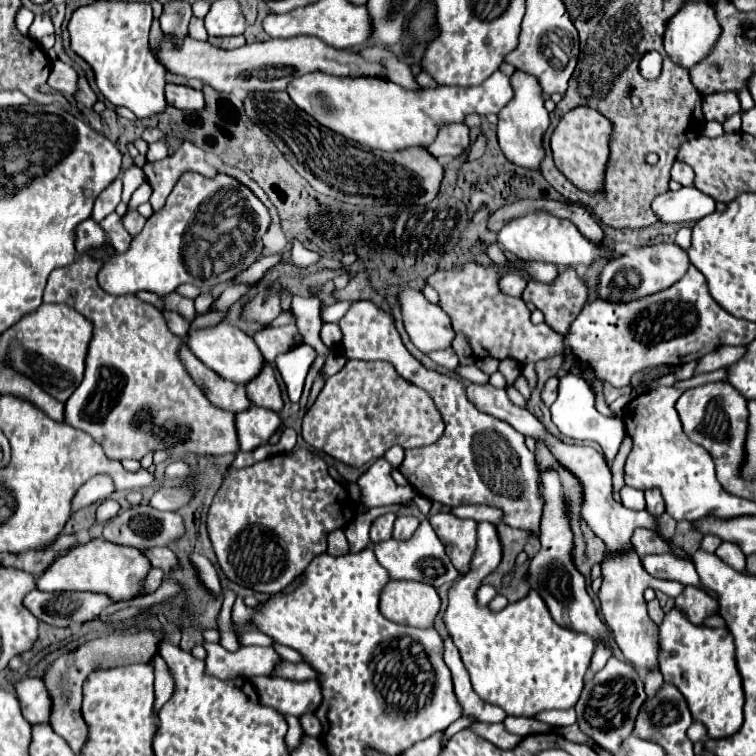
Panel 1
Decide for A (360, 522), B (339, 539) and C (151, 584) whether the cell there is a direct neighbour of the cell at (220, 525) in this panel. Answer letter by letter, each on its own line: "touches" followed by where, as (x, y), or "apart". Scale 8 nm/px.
A: touches (351, 521)
B: touches (328, 536)
C: apart

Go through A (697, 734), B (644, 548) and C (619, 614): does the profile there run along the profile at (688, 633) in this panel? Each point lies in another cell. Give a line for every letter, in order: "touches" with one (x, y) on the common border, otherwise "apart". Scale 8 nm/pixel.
A: touches (703, 726)
B: apart
C: touches (658, 646)

